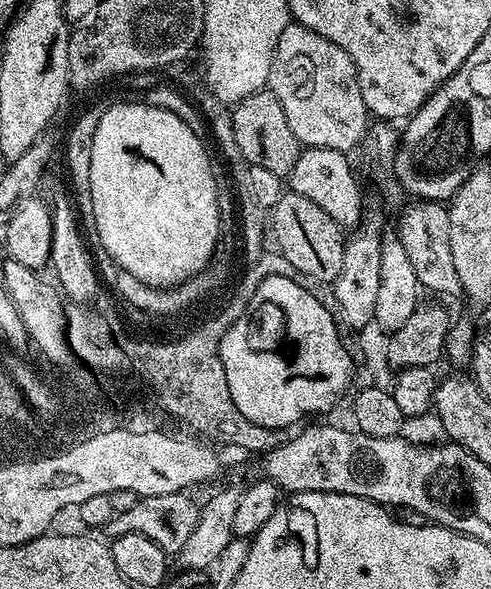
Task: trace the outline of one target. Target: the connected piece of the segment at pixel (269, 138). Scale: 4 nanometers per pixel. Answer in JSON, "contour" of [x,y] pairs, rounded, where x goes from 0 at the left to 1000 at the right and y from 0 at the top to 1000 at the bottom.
{"contour":[[[550,149],[527,151],[515,161],[491,168],[470,185],[475,209],[475,231],[483,239],[483,261],[489,268],[497,267],[503,280],[540,284],[540,290],[556,290],[570,304],[591,302],[597,290],[597,277],[605,277],[613,248],[605,229],[589,217],[589,202],[580,202],[580,188],[572,188],[572,175],[552,160]]]}

